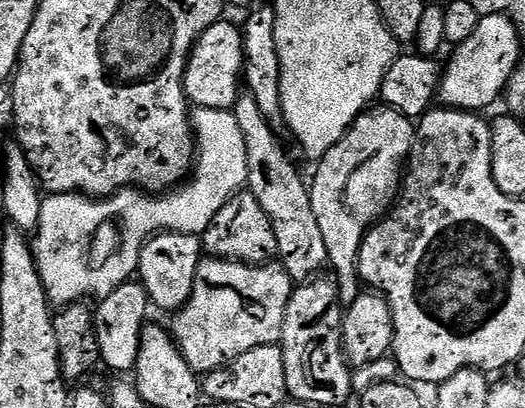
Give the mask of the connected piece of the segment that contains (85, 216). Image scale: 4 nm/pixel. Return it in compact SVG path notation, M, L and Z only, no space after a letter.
M196 108L191 113L190 119L194 129L194 167L187 179L179 186L165 191L163 194L153 196L145 194L140 190L125 190L107 198L89 198L74 192L58 192L44 196L42 214L34 233L34 251L36 254L36 265L40 271L44 289L49 301L53 305L78 304L87 301L89 299L87 296L103 298L110 295L114 290L118 290L118 286L129 283L137 275L140 267L140 251L145 240L155 236L157 232L185 232L191 236L200 236L210 226L210 222L214 222L214 214L218 214L218 210L222 210L222 206L226 206L226 202L235 192L241 191L247 185L246 142L242 142L242 130L238 130L238 122L232 116L231 111L223 108Z

